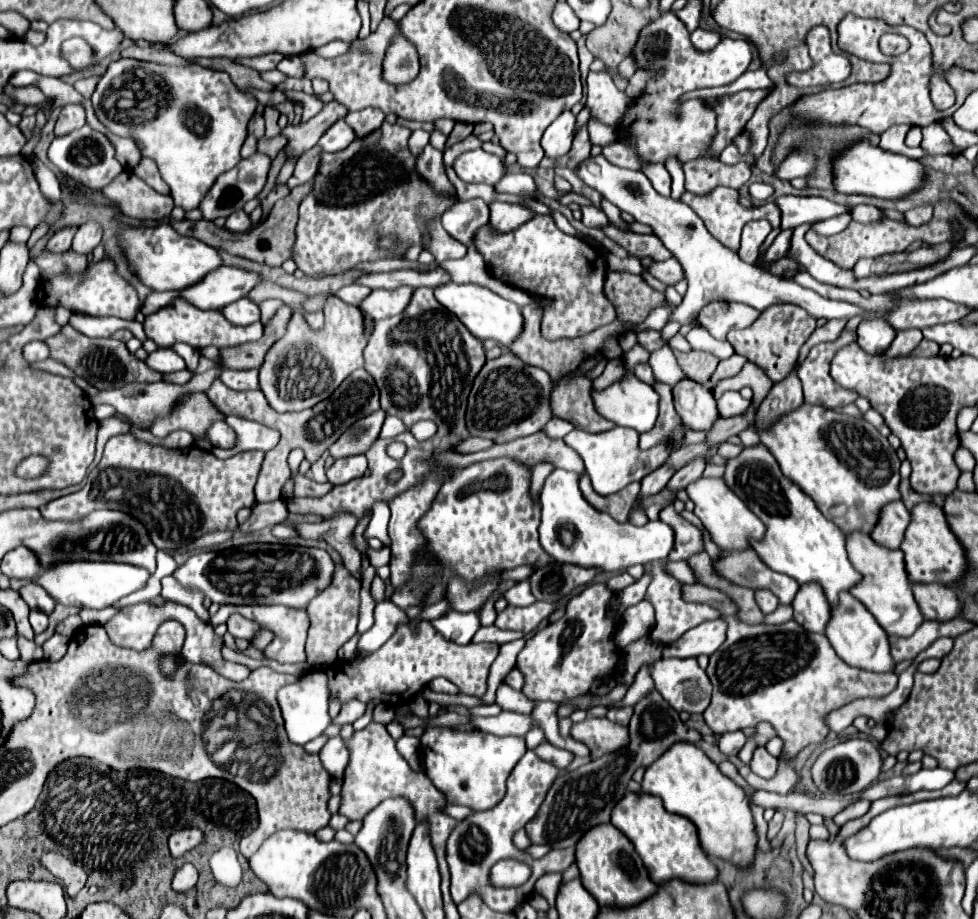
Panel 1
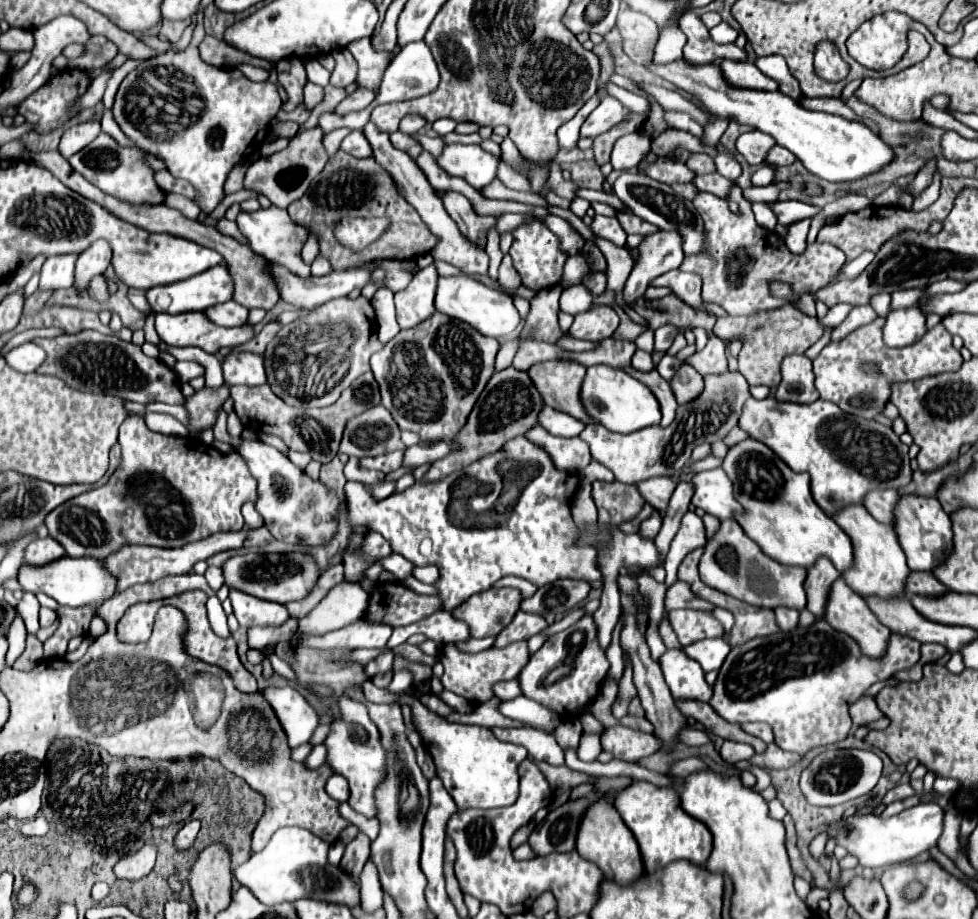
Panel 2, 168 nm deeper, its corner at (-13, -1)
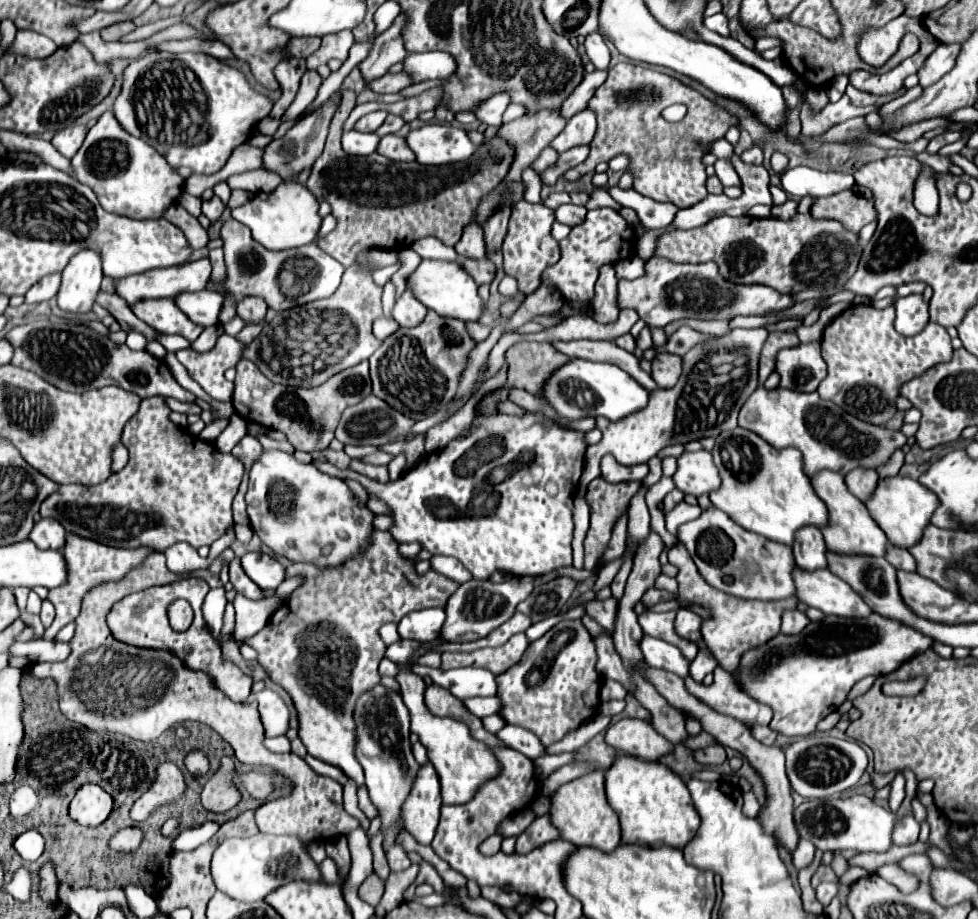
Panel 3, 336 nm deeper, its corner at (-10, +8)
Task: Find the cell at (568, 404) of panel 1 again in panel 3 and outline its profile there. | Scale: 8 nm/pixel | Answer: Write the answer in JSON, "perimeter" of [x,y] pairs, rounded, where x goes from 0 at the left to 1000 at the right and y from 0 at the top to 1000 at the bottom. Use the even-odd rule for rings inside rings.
{"perimeter":[[[530,372],[517,383],[519,418],[546,431],[554,431],[558,413],[583,394],[583,387],[571,383],[560,372]]]}

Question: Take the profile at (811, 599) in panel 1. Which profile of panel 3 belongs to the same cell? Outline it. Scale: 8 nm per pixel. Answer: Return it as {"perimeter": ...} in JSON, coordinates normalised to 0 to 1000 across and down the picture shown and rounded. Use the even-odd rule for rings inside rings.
{"perimeter":[[[836,575],[816,577],[810,598],[812,598],[812,607],[814,607],[816,618],[820,618],[824,622],[847,618],[845,592],[843,592],[840,579],[836,579]]]}

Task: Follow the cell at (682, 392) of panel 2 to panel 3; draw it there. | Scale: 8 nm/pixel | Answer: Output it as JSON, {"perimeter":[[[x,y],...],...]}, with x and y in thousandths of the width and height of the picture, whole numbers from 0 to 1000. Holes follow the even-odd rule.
{"perimeter":[[[673,385],[667,392],[667,409],[675,422],[687,422],[697,407],[697,390],[691,385]]]}

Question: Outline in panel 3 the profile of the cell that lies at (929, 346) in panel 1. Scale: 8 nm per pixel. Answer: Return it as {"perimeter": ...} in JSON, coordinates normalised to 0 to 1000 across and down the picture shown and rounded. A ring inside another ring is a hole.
{"perimeter":[[[877,331],[853,346],[840,366],[840,390],[847,396],[847,409],[838,416],[836,429],[871,453],[902,464],[914,453],[914,435],[924,416],[973,390],[973,374],[965,355],[949,350],[941,363],[926,368],[914,361],[912,348],[914,335],[896,337],[888,331]]]}

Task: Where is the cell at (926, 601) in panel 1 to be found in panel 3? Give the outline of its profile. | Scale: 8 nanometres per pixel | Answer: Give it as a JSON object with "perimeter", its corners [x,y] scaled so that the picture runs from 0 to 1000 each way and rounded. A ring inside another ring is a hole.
{"perimeter":[[[910,594],[910,601],[906,601],[906,609],[916,618],[924,622],[937,622],[937,607],[924,598],[924,596],[914,596]]]}

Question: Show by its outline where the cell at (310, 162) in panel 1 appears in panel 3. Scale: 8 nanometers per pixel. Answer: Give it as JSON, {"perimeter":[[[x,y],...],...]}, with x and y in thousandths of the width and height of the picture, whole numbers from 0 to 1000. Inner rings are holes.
{"perimeter":[[[397,124],[397,128],[395,128],[395,133],[384,141],[384,146],[387,148],[395,148],[395,146],[403,146],[403,144],[407,144],[411,137],[413,137],[415,133],[409,128],[409,126],[403,126],[403,124]]]}

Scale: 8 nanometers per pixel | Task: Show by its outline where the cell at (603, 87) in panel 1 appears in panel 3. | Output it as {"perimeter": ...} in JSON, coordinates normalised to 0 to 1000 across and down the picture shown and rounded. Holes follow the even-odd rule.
{"perimeter":[[[599,118],[595,120],[595,124],[587,126],[583,135],[579,135],[579,139],[571,146],[571,150],[566,150],[564,161],[571,165],[579,165],[591,157],[603,157],[607,146],[609,146],[609,124],[603,118]]]}

